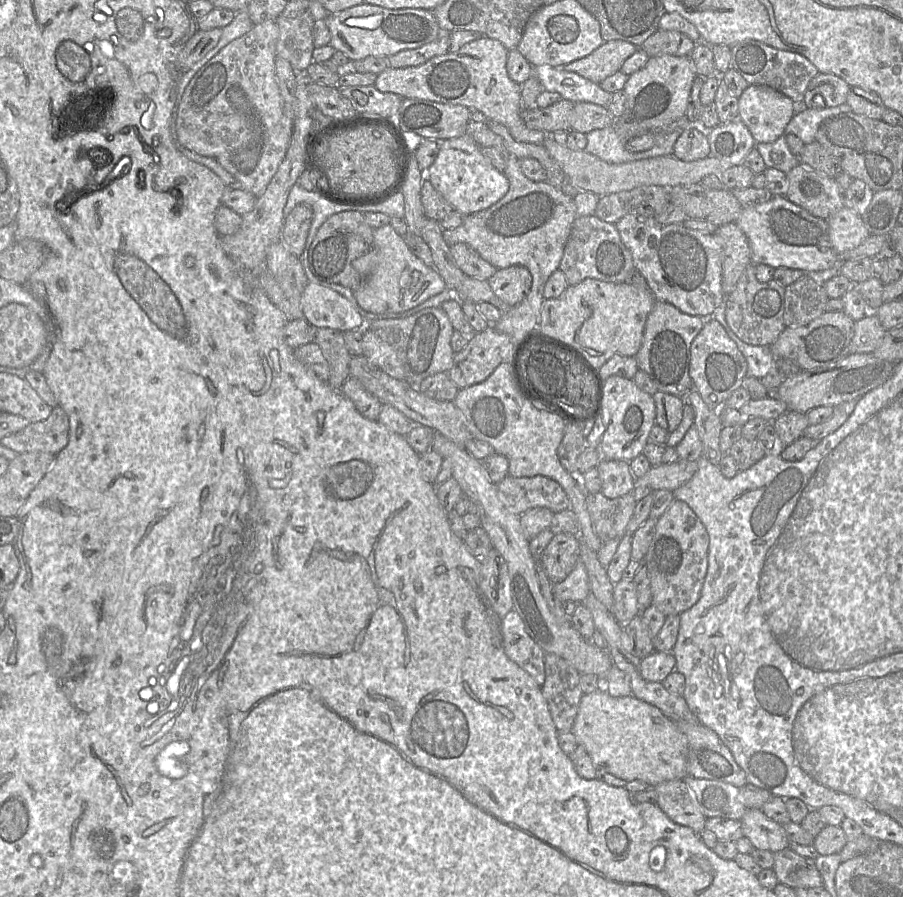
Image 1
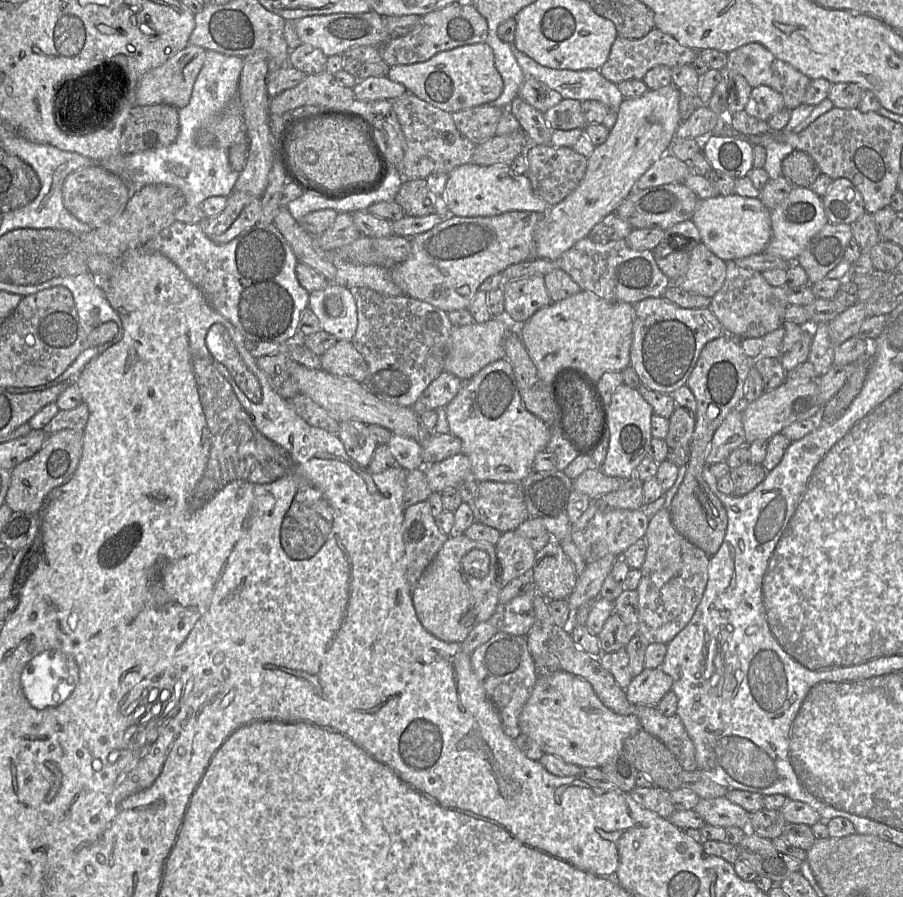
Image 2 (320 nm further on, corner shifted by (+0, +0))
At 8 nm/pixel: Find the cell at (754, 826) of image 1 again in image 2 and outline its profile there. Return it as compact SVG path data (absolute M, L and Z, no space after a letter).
M725 796L701 798L693 810L712 826L748 828L750 813Z

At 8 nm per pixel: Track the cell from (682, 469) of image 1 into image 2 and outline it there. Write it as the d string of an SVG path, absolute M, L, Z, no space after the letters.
M590 466L573 480L573 490L586 494L589 498L598 498L619 489L624 481L619 477L604 474L600 468Z

